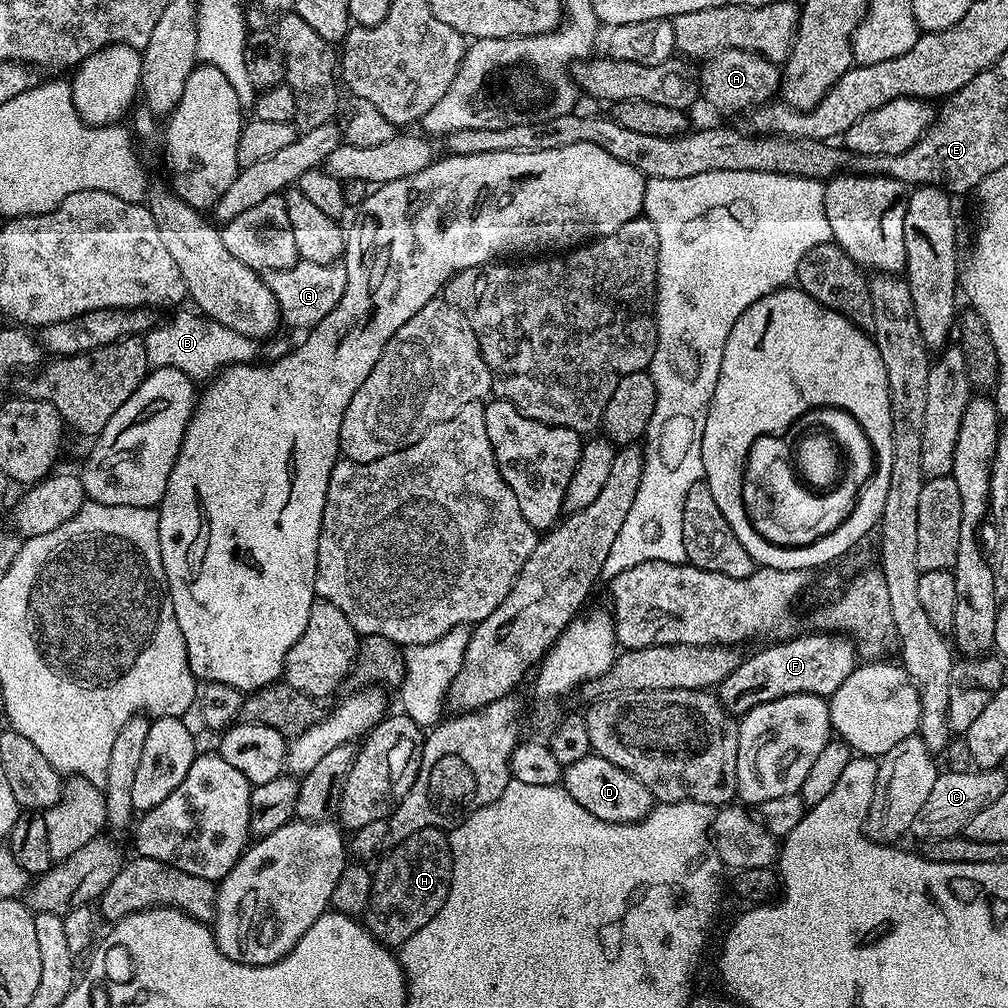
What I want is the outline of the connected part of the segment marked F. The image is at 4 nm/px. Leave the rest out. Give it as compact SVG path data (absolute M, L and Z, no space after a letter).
M823 630L813 631L813 636L793 635L787 640L769 643L769 648L756 652L753 656L745 655L740 664L726 679L718 685L720 705L737 718L743 718L754 706L762 706L762 702L774 702L778 698L786 698L790 694L814 694L825 698L834 694L852 671L858 666L856 645L843 634L829 634Z

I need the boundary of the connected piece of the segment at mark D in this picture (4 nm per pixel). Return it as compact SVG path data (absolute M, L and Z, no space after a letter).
M595 754L583 756L567 765L562 772L562 786L568 791L570 798L574 798L578 806L582 806L582 810L590 810L590 814L594 814L594 818L602 822L637 824L642 818L646 818L654 807L652 791L642 786L642 782L638 782L634 774Z

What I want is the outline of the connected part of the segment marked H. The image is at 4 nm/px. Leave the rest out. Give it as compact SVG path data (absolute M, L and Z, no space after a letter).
M424 827L410 838L397 841L373 869L371 902L364 925L380 943L399 948L426 926L445 904L452 885L452 851L447 833L440 828Z

